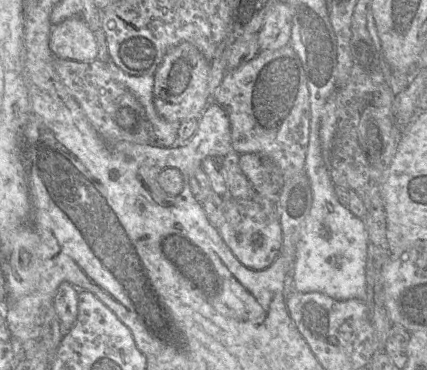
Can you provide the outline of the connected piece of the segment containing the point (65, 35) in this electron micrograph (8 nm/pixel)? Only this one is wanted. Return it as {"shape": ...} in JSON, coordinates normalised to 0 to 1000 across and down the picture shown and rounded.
{"shape":[[[187,43],[166,46],[122,73],[117,132],[126,157],[176,165],[230,159],[222,92]]]}

